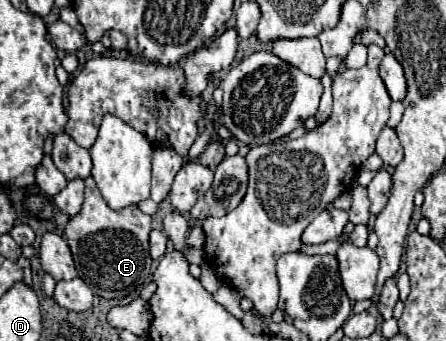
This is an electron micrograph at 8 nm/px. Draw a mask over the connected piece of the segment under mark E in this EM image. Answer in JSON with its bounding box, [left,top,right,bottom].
[65,177,151,299]

